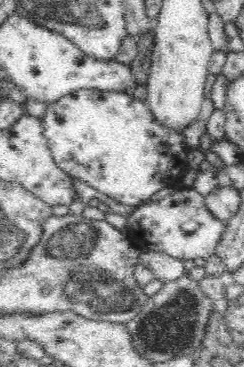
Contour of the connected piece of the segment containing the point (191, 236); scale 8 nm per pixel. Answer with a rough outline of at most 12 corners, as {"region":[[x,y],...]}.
{"region":[[179,188],[128,216],[142,251],[204,262],[228,224]]}

